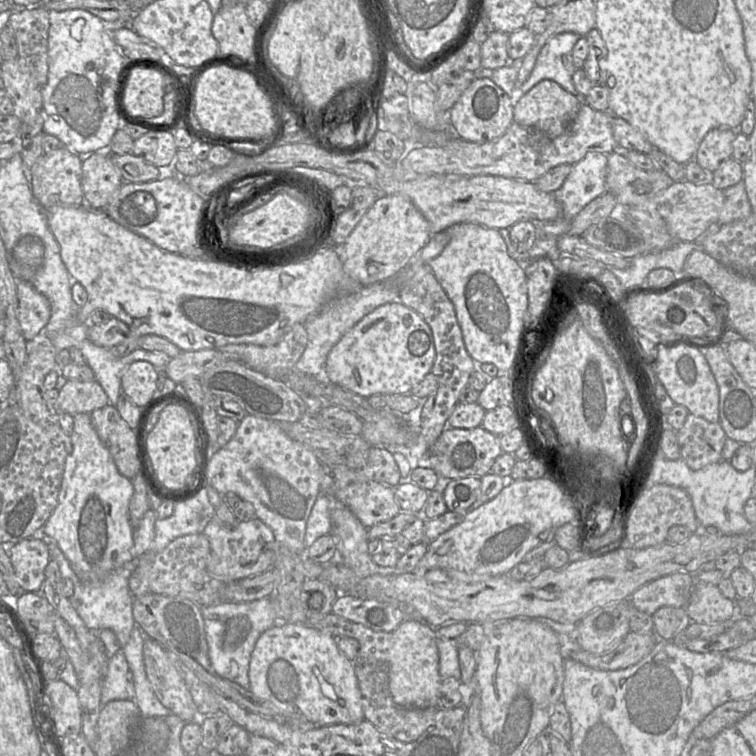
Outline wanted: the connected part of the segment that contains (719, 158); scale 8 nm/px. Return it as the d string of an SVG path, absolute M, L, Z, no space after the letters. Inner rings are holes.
M731 128L710 130L701 141L693 159L709 174L713 173L721 162L732 156L737 130Z

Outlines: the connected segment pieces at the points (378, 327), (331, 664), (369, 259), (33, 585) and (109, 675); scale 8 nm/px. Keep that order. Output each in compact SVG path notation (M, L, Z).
M400 301L386 303L365 315L328 354L324 378L364 398L406 395L430 372L435 360L432 331L421 315Z
M278 622L263 632L251 653L248 671L250 692L283 713L302 716L318 727L333 724L358 724L364 721L361 692L353 661L338 648L337 639L327 633L291 622Z
M405 195L381 196L363 215L347 240L335 250L348 275L361 285L389 281L431 238L431 228L419 209Z
M36 535L7 547L21 591L41 591L44 570L50 560L50 552L43 537Z
M118 650L108 661L108 669L101 684L101 705L112 700L134 700L133 675L122 650Z

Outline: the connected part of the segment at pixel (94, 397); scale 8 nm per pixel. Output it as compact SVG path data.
M67 380L59 390L57 408L72 416L79 413L90 414L109 404L109 399L101 385L91 382Z

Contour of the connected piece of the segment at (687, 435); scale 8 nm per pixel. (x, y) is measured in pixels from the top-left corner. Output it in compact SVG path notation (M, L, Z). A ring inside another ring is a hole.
M688 414L684 425L676 431L681 458L691 470L700 470L721 461L726 440L720 424Z

